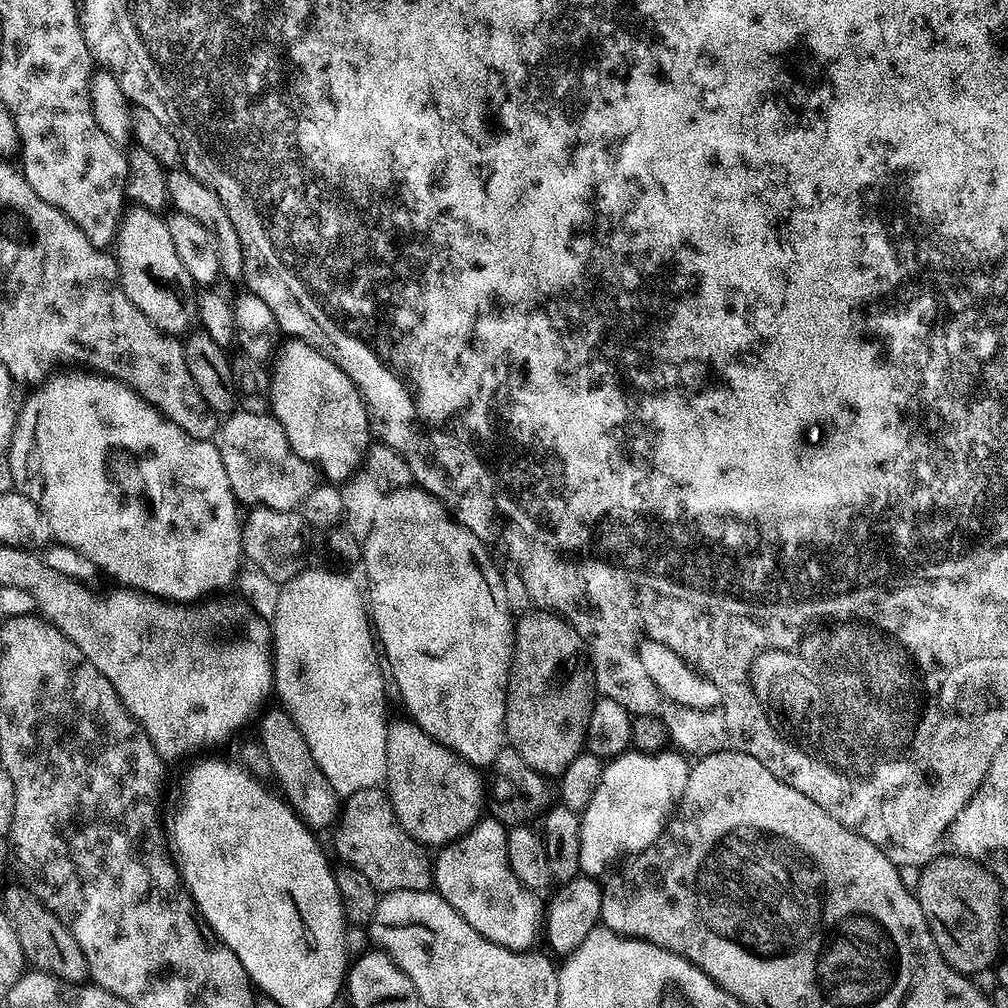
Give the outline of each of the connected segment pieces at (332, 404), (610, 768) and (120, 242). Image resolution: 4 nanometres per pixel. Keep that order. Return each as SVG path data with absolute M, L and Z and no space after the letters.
M288 338L274 353L270 375L270 414L282 426L282 430L286 430L286 438L294 454L319 466L323 473L325 470L328 474L327 479L332 482L341 482L340 480L346 479L355 468L359 469L363 465L364 455L368 452L370 443L368 407L364 405L359 390L354 386L354 382L350 382L345 372L330 358L326 358L326 354L320 349L310 346L304 340Z
M629 750L623 752L621 756L609 759L604 764L604 772L600 775L598 786L579 817L580 871L583 875L593 878L603 877L617 863L615 860L619 856L625 855L624 857L631 858L640 852L645 852L664 833L664 827L667 826L668 821L672 818L672 813L676 811L677 804L680 803L682 790L686 790L690 764L689 761L686 762L683 759L687 760L676 750L665 750L655 754Z
M139 206L129 207L124 212L114 241L116 270L126 298L130 298L154 326L169 334L182 334L196 315L194 285L190 274L186 274L186 266L182 266L178 254L174 254L167 219L160 215L159 211Z

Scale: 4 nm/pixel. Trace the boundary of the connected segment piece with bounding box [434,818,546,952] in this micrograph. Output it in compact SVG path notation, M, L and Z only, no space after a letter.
M481 818L459 840L443 845L434 856L434 888L440 893L482 938L490 938L511 952L526 952L533 947L536 935L541 935L546 920L546 908L535 891L527 888L510 870L506 854L508 828L495 818Z

